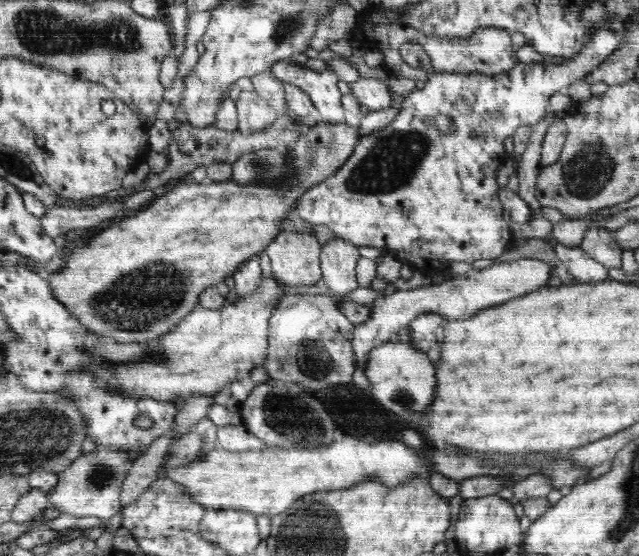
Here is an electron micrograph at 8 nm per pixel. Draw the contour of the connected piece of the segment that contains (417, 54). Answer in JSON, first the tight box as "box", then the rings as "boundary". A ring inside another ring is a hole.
{"box":[295,26,623,268],"boundary":[[[598,26],[596,29],[588,34],[588,39],[581,48],[581,52],[575,55],[572,59],[567,60],[565,64],[543,64],[541,62],[533,62],[533,64],[523,64],[520,61],[507,70],[505,74],[499,76],[484,76],[483,74],[455,74],[455,73],[435,73],[429,55],[425,53],[423,45],[414,42],[405,43],[400,47],[399,54],[403,61],[411,66],[411,68],[421,68],[427,72],[427,80],[425,81],[425,88],[423,90],[415,89],[402,100],[402,110],[400,114],[389,124],[381,130],[372,132],[370,135],[363,135],[358,139],[357,144],[353,150],[353,154],[347,158],[345,165],[339,168],[336,174],[327,178],[319,185],[315,185],[309,190],[305,191],[295,202],[295,213],[299,218],[303,218],[310,222],[313,226],[316,224],[325,224],[328,226],[337,237],[353,243],[355,246],[373,246],[379,250],[384,248],[386,254],[410,264],[412,268],[419,266],[419,268],[445,268],[451,262],[475,262],[476,260],[494,259],[501,256],[513,236],[510,233],[507,220],[503,218],[503,207],[500,201],[496,181],[497,167],[508,158],[505,149],[502,148],[502,143],[505,138],[512,136],[516,128],[522,125],[532,126],[537,124],[545,113],[551,113],[549,102],[551,96],[556,93],[566,93],[569,84],[573,84],[575,80],[583,79],[589,75],[593,70],[597,69],[613,52],[620,50],[622,46],[623,36],[620,33],[615,33],[608,27]]]}

